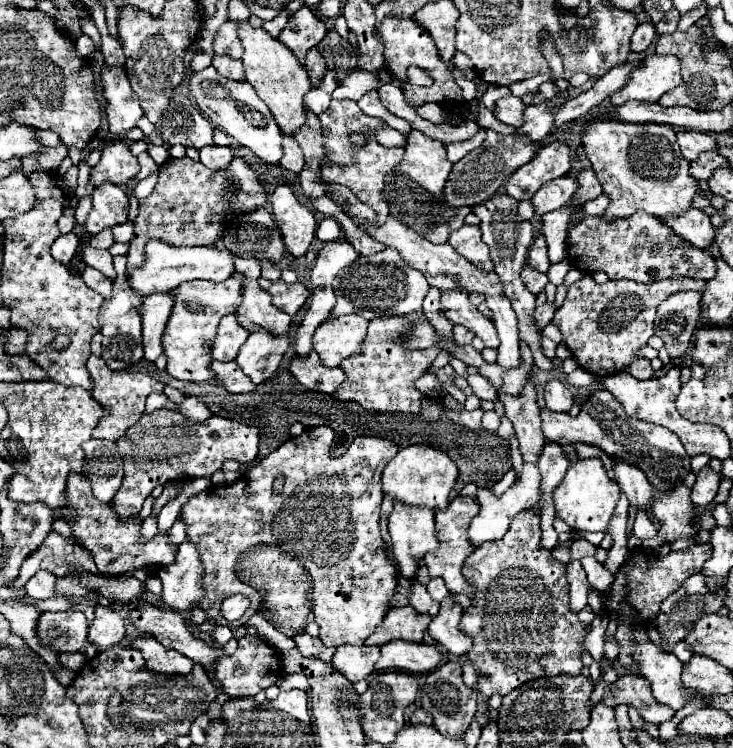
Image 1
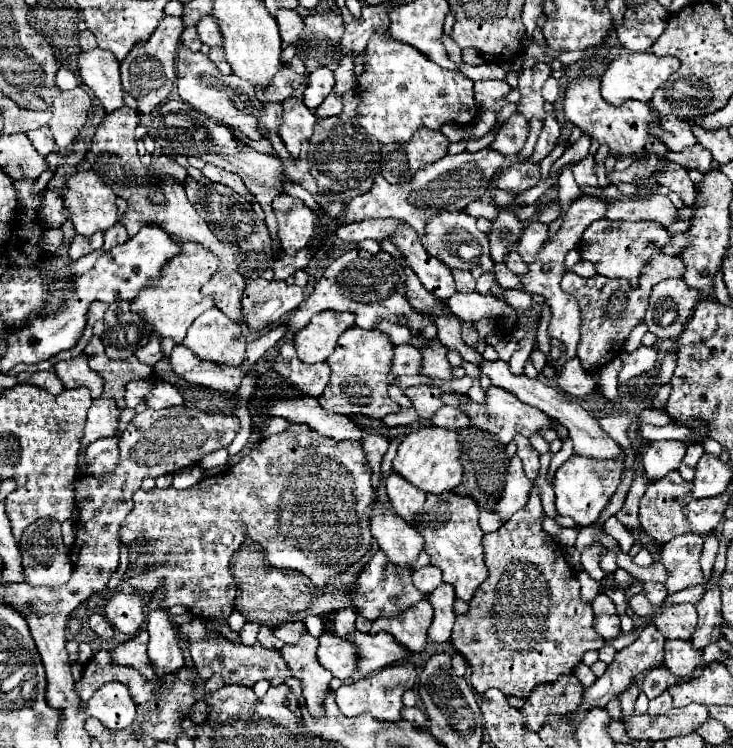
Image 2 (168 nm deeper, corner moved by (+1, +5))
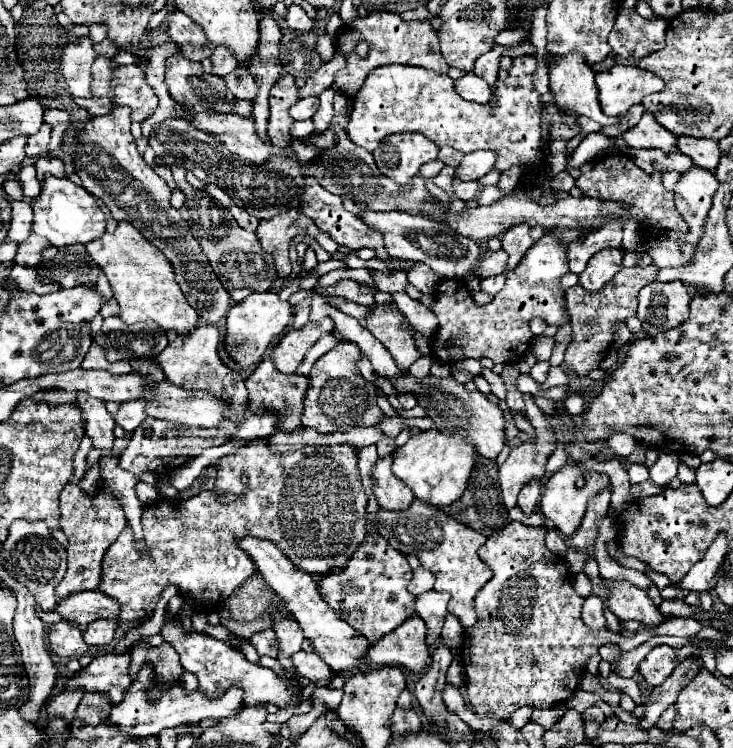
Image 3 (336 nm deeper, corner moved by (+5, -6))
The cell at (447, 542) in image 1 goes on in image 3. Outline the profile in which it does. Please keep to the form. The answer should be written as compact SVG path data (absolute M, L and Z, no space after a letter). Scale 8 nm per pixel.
M415 499L413 507L409 507L409 511L403 511L401 515L397 515L397 511L391 513L383 509L381 521L385 521L383 537L389 541L389 545L401 553L415 555L421 561L421 565L437 577L435 591L449 591L449 613L459 617L463 627L471 627L471 623L477 621L473 597L493 575L477 557L477 549L485 543L485 535L455 521L451 515L421 499Z

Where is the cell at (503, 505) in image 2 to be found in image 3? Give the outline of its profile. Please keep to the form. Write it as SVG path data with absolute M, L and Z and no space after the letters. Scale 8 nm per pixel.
M525 395L525 413L531 421L531 425L535 427L537 431L537 443L533 443L531 439L525 443L525 445L519 445L519 447L513 447L507 461L499 467L499 485L501 485L501 495L503 495L503 503L507 509L515 507L517 505L517 495L521 491L521 487L533 477L533 475L543 475L545 473L545 461L549 459L549 455L555 451L555 431L553 427L547 423L547 419L543 417L541 409L535 405L535 399L533 395Z

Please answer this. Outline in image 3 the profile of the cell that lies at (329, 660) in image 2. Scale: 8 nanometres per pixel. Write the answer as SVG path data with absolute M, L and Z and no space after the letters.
M299 651L297 655L293 655L293 665L297 667L297 673L311 679L311 681L323 681L323 679L331 679L335 675L335 671L323 661L323 657L317 651L305 653Z

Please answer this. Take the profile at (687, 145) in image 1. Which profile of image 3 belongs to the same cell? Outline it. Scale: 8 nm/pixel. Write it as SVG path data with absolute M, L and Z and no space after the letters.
M643 113L641 121L623 133L623 141L633 149L661 149L665 153L677 151L677 137L661 127L651 113Z

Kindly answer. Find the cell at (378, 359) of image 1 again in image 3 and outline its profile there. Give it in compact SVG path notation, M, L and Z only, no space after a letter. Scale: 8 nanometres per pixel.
M341 341L329 353L325 353L309 373L309 391L305 397L303 427L311 427L319 433L349 431L353 427L379 425L385 419L385 413L377 405L377 393L367 379L359 373L361 349L357 343Z

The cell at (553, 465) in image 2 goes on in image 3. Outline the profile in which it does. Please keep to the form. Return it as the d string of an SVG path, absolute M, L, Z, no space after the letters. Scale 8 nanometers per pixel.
M513 521L487 537L487 543L479 549L479 559L493 571L493 577L475 597L477 623L465 629L461 651L467 673L465 691L477 715L501 715L509 719L519 707L525 705L547 709L559 701L565 701L579 687L587 661L599 653L603 643L617 643L623 651L633 651L655 635L655 631L639 629L631 639L625 639L621 633L615 635L609 629L589 631L581 619L581 607L585 599L575 593L565 561L547 549L545 533L545 525L531 527Z

